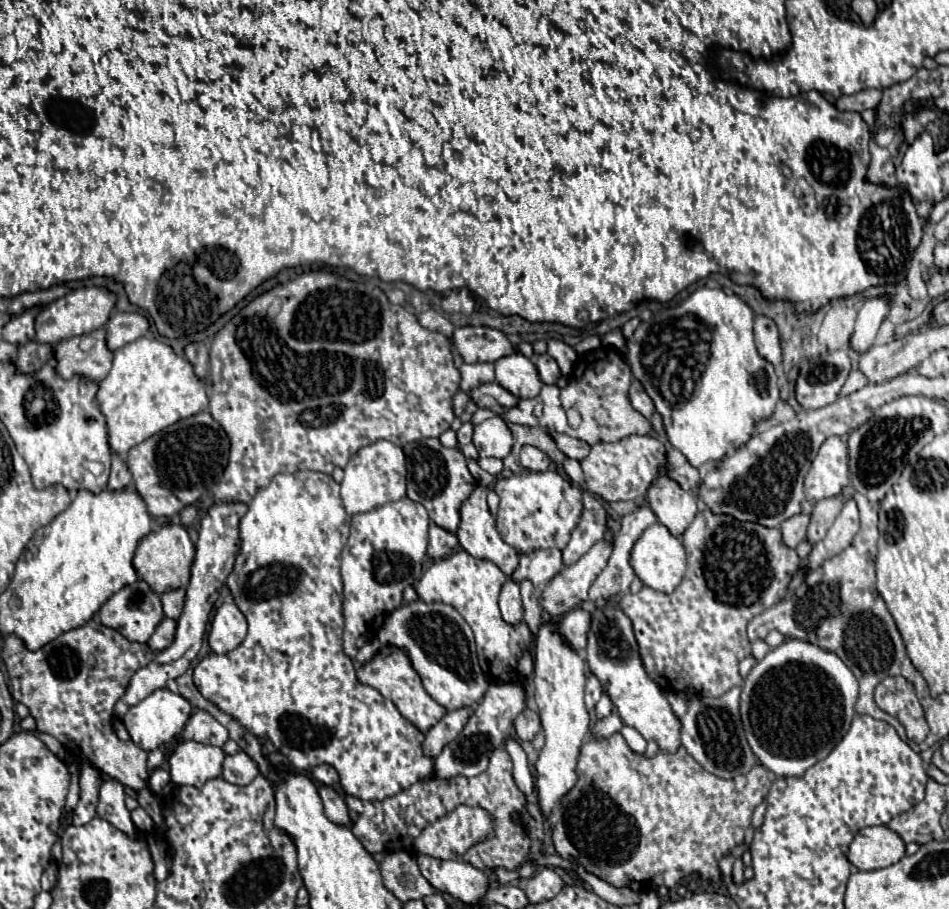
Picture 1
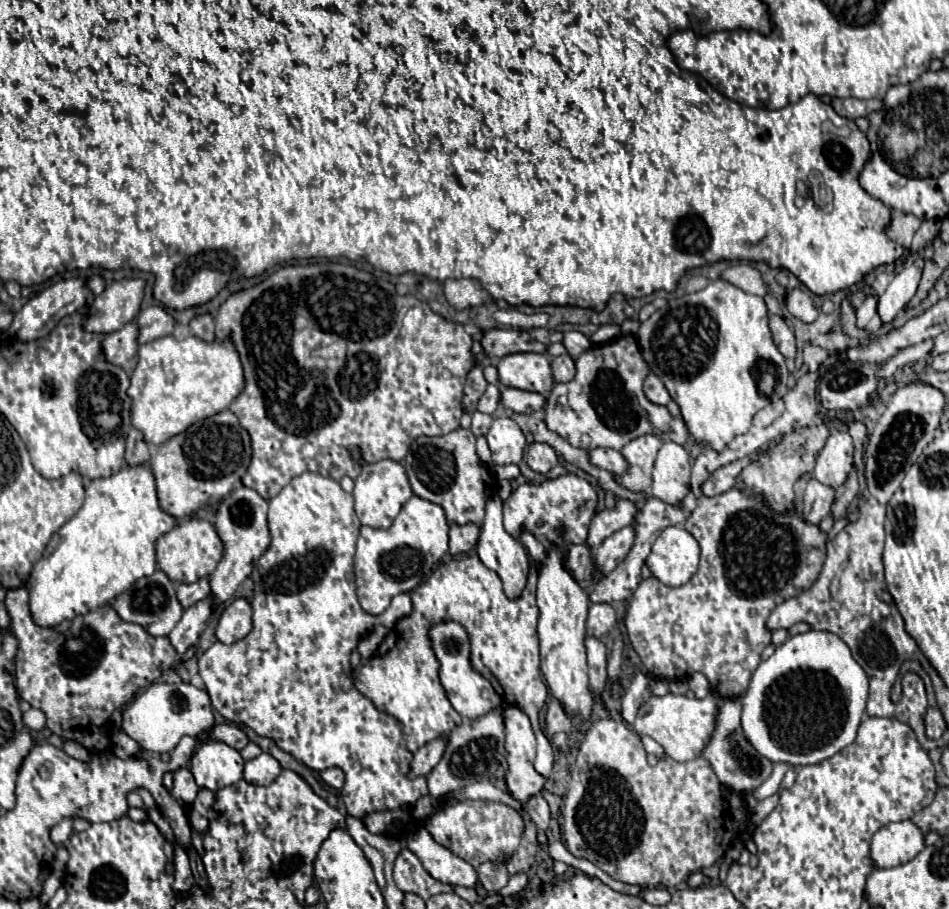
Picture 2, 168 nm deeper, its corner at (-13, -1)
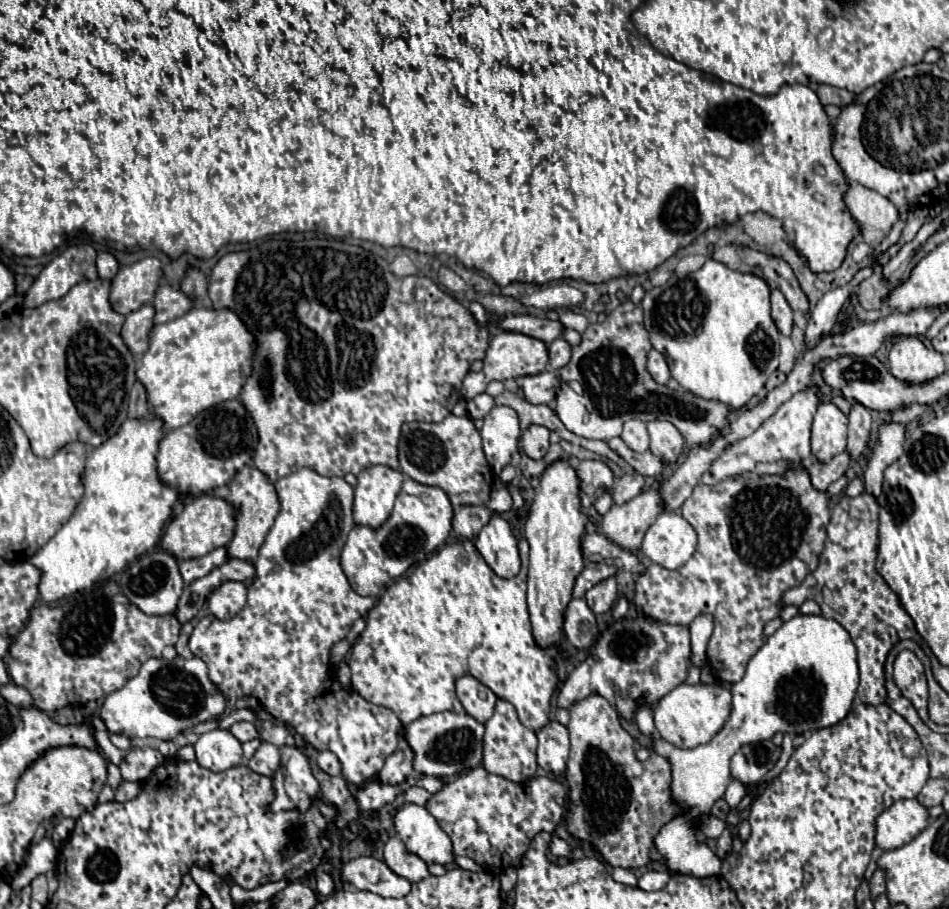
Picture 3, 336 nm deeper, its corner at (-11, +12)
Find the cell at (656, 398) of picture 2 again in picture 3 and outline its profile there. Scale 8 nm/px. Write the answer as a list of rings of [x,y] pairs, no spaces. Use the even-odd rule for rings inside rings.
[[[654,349],[648,353],[648,373],[660,385],[666,385],[668,379],[670,379],[670,371],[668,371],[668,365],[666,365],[664,357],[658,351],[654,351]]]

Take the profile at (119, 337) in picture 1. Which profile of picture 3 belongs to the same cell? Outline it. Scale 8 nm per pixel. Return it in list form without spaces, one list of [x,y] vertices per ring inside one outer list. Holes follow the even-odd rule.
[[[160,285],[156,289],[156,297],[154,297],[152,305],[156,309],[154,323],[166,323],[166,321],[176,319],[176,317],[184,315],[186,311],[190,311],[194,301],[190,297],[186,297],[182,291],[172,289],[170,285]]]

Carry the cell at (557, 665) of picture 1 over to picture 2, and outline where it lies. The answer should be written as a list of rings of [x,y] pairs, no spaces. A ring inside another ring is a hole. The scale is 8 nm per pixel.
[[[550,544],[546,558],[538,572],[536,584],[536,606],[538,606],[538,640],[540,640],[540,668],[548,682],[548,688],[556,700],[560,700],[570,716],[580,714],[588,720],[592,712],[592,694],[588,688],[588,664],[584,654],[584,622],[588,610],[588,592],[576,582],[566,568],[564,546]]]

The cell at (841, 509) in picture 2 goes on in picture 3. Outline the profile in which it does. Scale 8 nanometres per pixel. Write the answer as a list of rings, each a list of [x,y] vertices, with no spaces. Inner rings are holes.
[[[852,403],[852,411],[848,415],[848,453],[850,453],[850,467],[856,465],[858,457],[868,445],[870,439],[870,411],[860,405]]]

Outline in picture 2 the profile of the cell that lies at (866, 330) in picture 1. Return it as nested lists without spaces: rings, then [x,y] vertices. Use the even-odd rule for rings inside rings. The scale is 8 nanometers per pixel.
[[[916,256],[910,264],[906,264],[894,276],[894,280],[886,288],[886,292],[878,298],[878,314],[880,314],[884,324],[894,320],[898,310],[906,308],[906,304],[914,296],[918,282],[920,282],[920,276],[922,276],[922,264],[924,264],[924,258]]]

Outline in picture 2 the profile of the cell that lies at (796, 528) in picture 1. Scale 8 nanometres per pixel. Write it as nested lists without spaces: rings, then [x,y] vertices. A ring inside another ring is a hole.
[[[810,478],[804,498],[798,502],[804,518],[810,524],[820,524],[820,520],[830,512],[834,504],[834,488]]]

